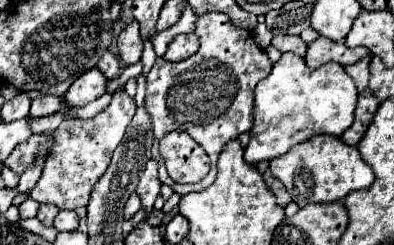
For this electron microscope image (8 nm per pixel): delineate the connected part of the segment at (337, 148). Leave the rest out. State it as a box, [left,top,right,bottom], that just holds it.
[270,135,374,207]

